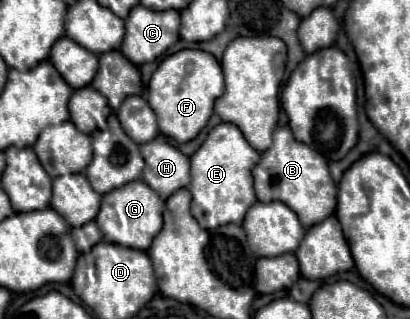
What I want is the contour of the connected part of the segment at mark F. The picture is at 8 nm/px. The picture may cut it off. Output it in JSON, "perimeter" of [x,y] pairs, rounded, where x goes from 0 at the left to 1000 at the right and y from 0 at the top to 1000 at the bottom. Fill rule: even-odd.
{"perimeter":[[[439,157],[405,176],[361,263],[361,326],[380,357],[400,426],[449,451],[502,395],[522,345],[522,313],[546,288],[546,245],[532,188],[498,157]]]}

